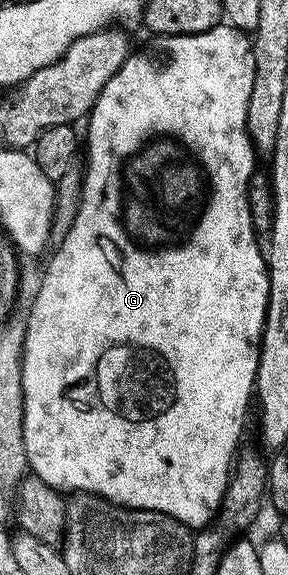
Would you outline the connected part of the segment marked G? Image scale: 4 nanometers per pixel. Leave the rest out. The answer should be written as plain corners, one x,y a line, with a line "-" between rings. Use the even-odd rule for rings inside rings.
216,27
216,28
213,28
213,40
193,40
193,39
191,39
191,37
190,37
190,36
153,36
153,37
152,37
152,39
150,39
150,41
151,41
151,42
150,42
150,44
149,44
149,45
147,45
147,46
146,46
146,48
145,48
145,49
143,49
143,50
142,50
142,52
141,52
141,53
139,53
139,54
138,54
138,56
137,56
137,53
136,53
136,54
130,54
130,55
129,55
129,57
127,57
127,58
126,58
126,60
125,60
125,61
124,61
124,62
123,62
123,66
122,66
122,67
121,67
121,68
120,68
120,70
119,70
119,71
117,71
117,72
116,72
116,74
115,74
115,75
113,75
113,77
112,77
112,78
110,78
110,79
109,79
109,81
108,81
108,82
107,82
107,86
106,86
106,87
105,87
105,88
104,88
104,90
103,90
103,91
101,91
101,94
100,94
100,96
99,96
99,98
98,98
98,99
97,99
97,101
95,101
95,103
94,103
94,104
93,104
93,109
91,109
91,110
90,110
90,111
89,111
89,115
88,115
88,117
87,117
87,123
89,123
89,129
87,129
87,130
86,130
86,132
83,132
83,148
84,148
84,151
85,151
85,148
86,148
86,150
87,150
87,151
89,151
89,153
87,153
87,154
86,154
86,156
85,156
85,160
86,160
86,164
83,164
83,175
84,175
84,177
85,177
85,181
84,181
84,182
83,182
83,186
82,186
82,187
81,187
81,202
80,202
80,204
78,204
78,205
77,205
77,213
76,213
76,214
75,214
75,218
74,218
74,219
73,219
73,225
72,225
72,226
71,226
71,230
70,230
70,231
69,231
69,233
68,233
68,234
66,234
66,236
65,236
65,237
63,237
63,239
61,239
61,240
60,240
60,242
59,242
59,247
58,247
58,248
61,248
61,249
59,249
59,250
58,250
58,252
57,252
57,253
55,253
55,254
54,254
54,256
53,256
53,257
51,257
51,258
50,258
50,260
49,260
49,269
47,269
47,270
46,270
46,272
45,272
45,278
44,278
44,279
43,279
43,280
42,280
42,282
41,282
41,284
40,284
40,282
39,282
39,289
38,289
38,290
37,290
37,291
36,291
36,294
35,294
35,297
36,297
36,296
37,296
37,298
36,298
36,300
35,300
35,302
34,302
34,304
33,304
33,310
32,310
32,312
31,312
31,316
30,316
30,318
29,318
29,320
28,320
28,319
27,319
27,323
26,323
26,324
25,324
25,349
24,349
24,350
23,350
23,354
22,354
22,355
21,355
21,366
22,366
22,386
23,386
23,398
24,398
24,399
25,399
25,414
24,414
24,416
23,416
23,439
24,439
24,441
25,441
25,442
26,442
26,458
27,458
27,460
28,460
28,467
29,467
29,468
30,468
30,469
31,469
31,470
32,470
32,473
33,473
33,474
34,474
34,475
35,475
35,476
36,476
36,477
37,477
37,478
38,478
38,479
40,479
40,480
42,480
42,482
43,482
43,483
46,483
46,484
47,484
47,486
49,486
49,487
51,487
51,488
54,488
54,489
56,489
56,490
60,490
60,491
61,491
61,492
62,492
62,493
65,493
65,494
92,494
92,495
94,495
94,496
104,496
104,497
105,497
105,499
107,499
107,500
110,500
110,502
111,502
111,503
113,503
113,504
119,504
119,505
121,505
121,507
123,507
123,508
142,508
142,509
143,509
143,510
151,510
151,511
152,511
152,512
162,512
162,513
163,513
163,514
167,514
167,515
168,515
168,516
170,516
170,517
171,517
171,518
175,518
175,519
176,519
176,520
178,520
178,521
179,521
179,522
183,522
183,523
184,523
184,524
186,524
186,525
187,525
187,527
189,527
189,528
190,528
190,529
191,529
191,530
201,530
201,529
197,529
197,528
201,528
201,527
203,527
203,526
204,526
204,524
205,524
205,523
207,523
207,522
208,522
208,520
209,520
209,519
211,519
211,518
212,518
212,516
213,516
213,519
214,519
214,517
216,517
216,516
217,516
217,515
218,515
218,513
220,513
220,511
221,511
221,503
222,503
222,502
223,502
223,498
224,498
224,497
225,497
225,491
226,491
226,490
227,490
227,486
228,486
228,485
229,485
229,477
230,477
230,475
231,475
231,469
232,469
232,468
233,468
233,467
234,467
234,464
235,464
235,457
236,457
236,456
237,456
237,455
238,455
238,452
239,452
239,447
238,447
238,448
237,448
237,443
239,443
239,442
240,442
240,440
241,440
241,431
243,431
243,430
244,430
244,428
245,428
245,415
247,415
247,414
248,414
248,412
249,412
249,400
250,400
250,404
251,404
251,401
252,401
252,400
253,400
253,399
254,399
254,396
255,396
255,385
256,385
256,383
257,383
257,368
258,368
258,367
259,367
259,365
260,365
260,354
261,354
261,337
262,337
262,336
263,336
263,334
264,334
264,328
265,328
265,318
266,318
266,316
267,316
267,314
268,314
268,304
269,304
269,265
268,265
268,263
267,263
267,256
266,256
266,253
265,253
265,252
264,252
264,251
263,251
263,246
262,246
262,250
261,250
261,244
260,244
260,242
259,242
259,241
261,241
261,240
260,240
260,239
259,239
259,233
258,233
258,232
257,232
257,231
256,231
256,229
255,229
255,228
254,228
254,226
253,226
253,218
252,218
252,214
251,214
251,210
250,210
250,209
249,209
249,202
248,202
248,188
249,188
249,183
250,183
250,182
251,182
251,178
252,178
252,176
253,176
253,174
254,174
254,171
255,171
255,165
253,165
253,156
254,156
254,157
255,157
255,149
254,149
254,146
253,146
253,139
252,139
252,137
250,137
250,136
249,136
249,130
248,130
248,124
247,124
247,108
248,108
248,106
249,106
249,103
248,103
248,102
246,102
246,100
245,100
245,62
251,62
251,66
255,66
255,58
254,58
254,57
253,57
253,46
252,46
252,43
251,43
251,40
250,40
250,37
249,37
249,36
248,36
248,35
245,35
245,37
244,37
244,38
243,38
243,39
241,39
241,40
237,40
237,38
235,38
235,40
229,40
229,28
228,28
228,29
227,29
227,30
226,30
226,32
221,32
221,31
219,31
219,29
218,29
218,28
217,28
217,27

